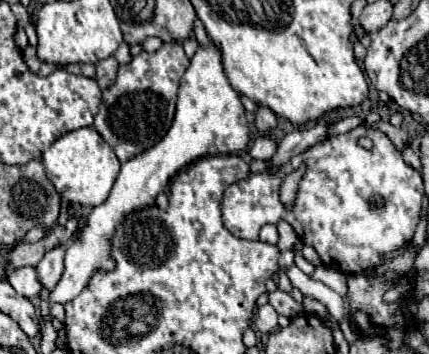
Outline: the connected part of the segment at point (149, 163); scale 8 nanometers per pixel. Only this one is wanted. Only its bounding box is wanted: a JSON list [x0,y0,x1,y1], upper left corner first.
[49,41,249,303]

